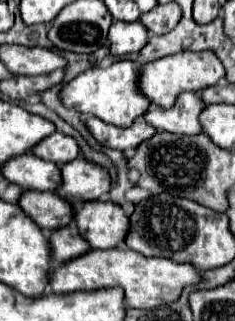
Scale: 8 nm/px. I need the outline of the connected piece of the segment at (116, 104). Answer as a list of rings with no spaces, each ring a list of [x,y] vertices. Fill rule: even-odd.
[[[116,61],[106,69],[92,67],[92,69],[86,69],[84,73],[80,73],[78,77],[74,77],[70,83],[66,83],[60,89],[58,99],[68,109],[76,109],[84,115],[94,115],[94,117],[102,119],[104,123],[110,123],[116,127],[130,127],[132,121],[136,117],[144,115],[150,105],[150,101],[146,101],[146,97],[142,97],[136,91],[138,73],[140,73],[140,69],[132,61]]]

